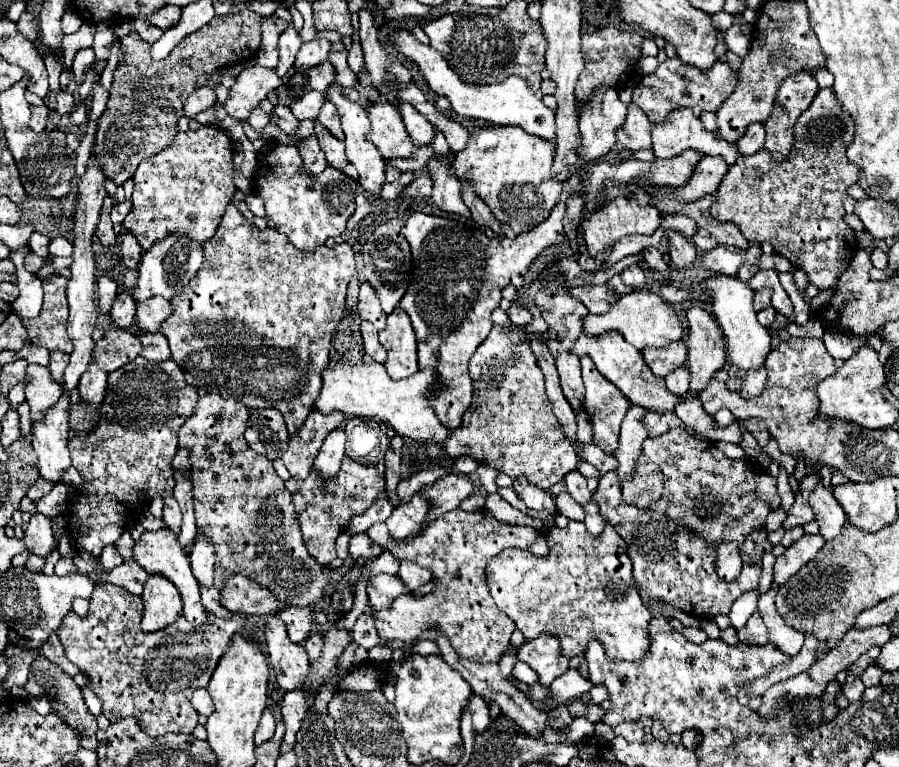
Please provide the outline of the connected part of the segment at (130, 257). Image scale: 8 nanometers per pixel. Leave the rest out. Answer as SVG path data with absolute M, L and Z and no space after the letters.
M125 231L121 235L121 261L127 265L127 267L135 267L141 259L141 247L137 245L137 237L131 235L129 231Z

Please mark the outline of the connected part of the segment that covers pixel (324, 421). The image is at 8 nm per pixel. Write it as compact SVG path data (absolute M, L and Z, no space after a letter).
M311 413L307 421L291 435L289 447L283 453L283 463L289 469L291 477L295 479L307 479L309 469L313 465L315 453L319 453L325 437L337 429L345 421L343 413Z

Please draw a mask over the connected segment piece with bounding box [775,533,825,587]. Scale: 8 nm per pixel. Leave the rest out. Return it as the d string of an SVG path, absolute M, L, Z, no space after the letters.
M803 535L775 561L775 583L781 587L791 575L795 575L807 561L811 561L823 547L825 539L817 535Z

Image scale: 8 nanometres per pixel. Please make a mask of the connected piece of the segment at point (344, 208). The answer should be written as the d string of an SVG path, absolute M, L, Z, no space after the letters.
M273 143L261 155L253 189L263 199L267 217L275 221L275 229L285 233L297 249L305 251L315 251L329 237L341 235L355 211L357 181L333 167L327 167L319 177L311 177L303 167L297 147L287 143Z

